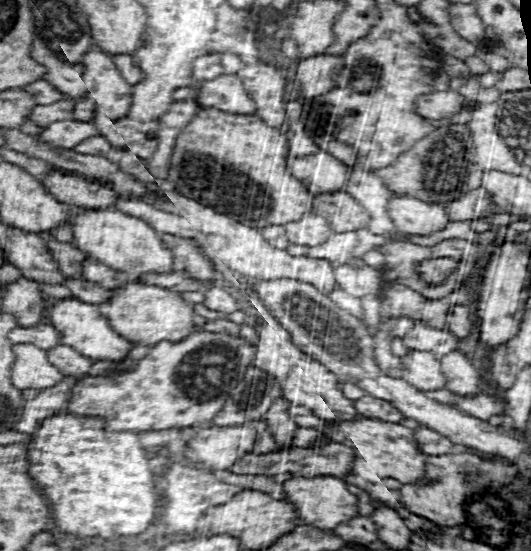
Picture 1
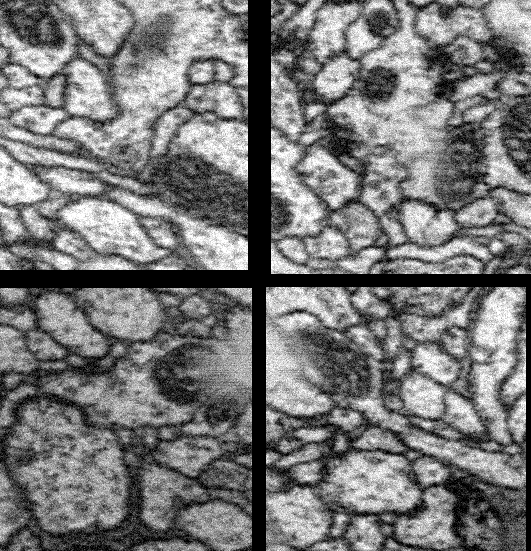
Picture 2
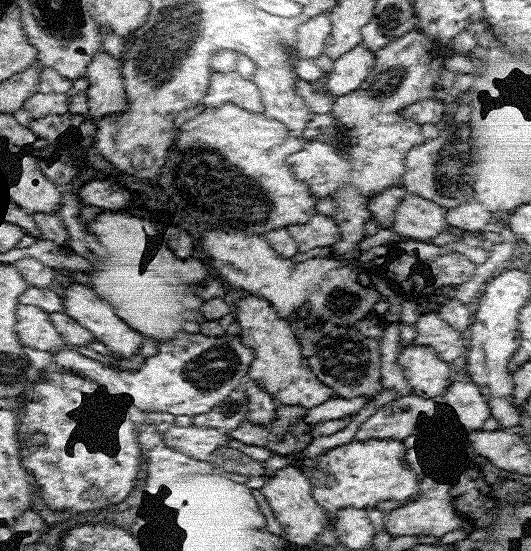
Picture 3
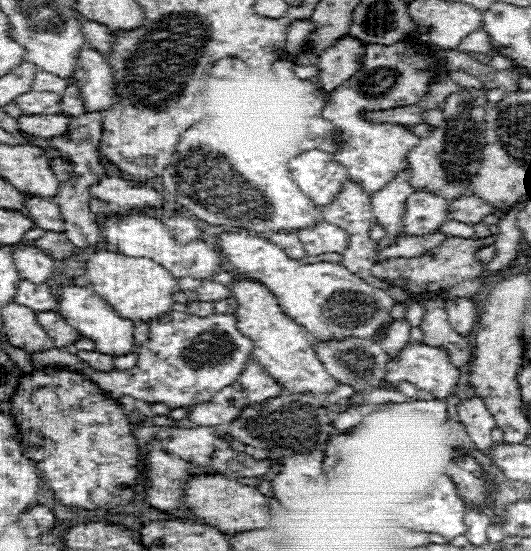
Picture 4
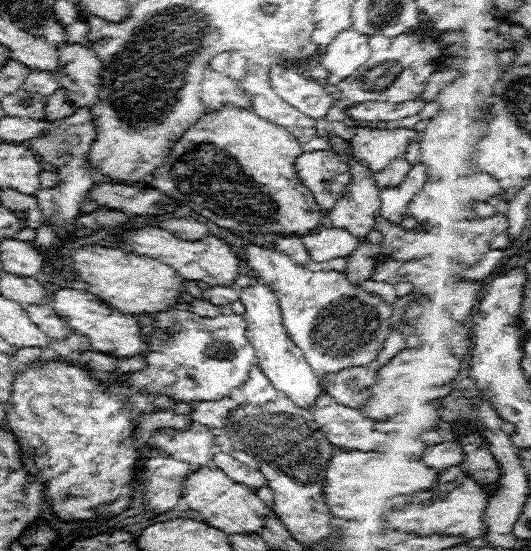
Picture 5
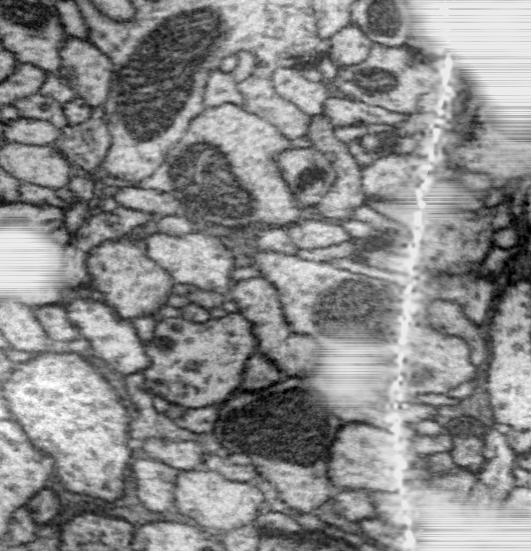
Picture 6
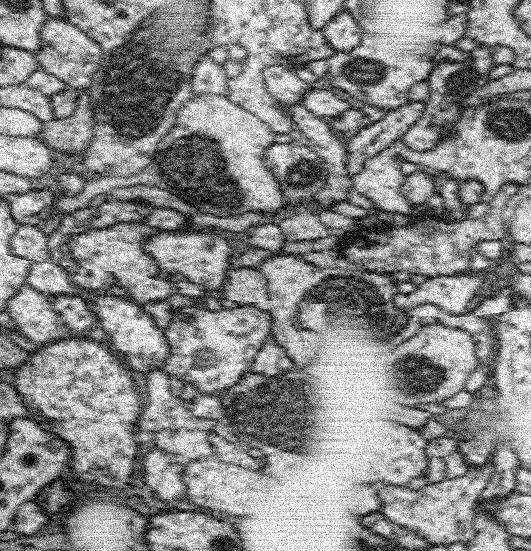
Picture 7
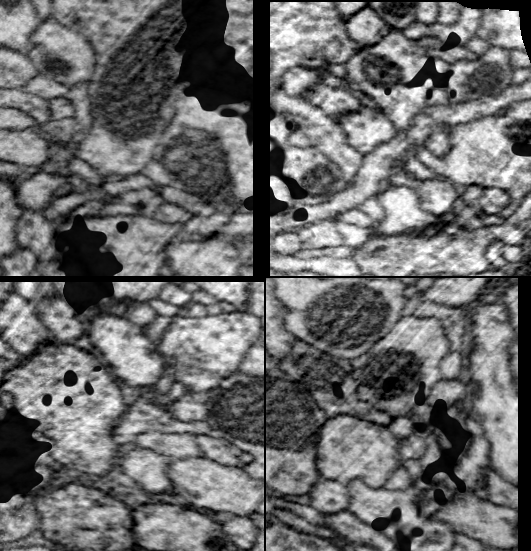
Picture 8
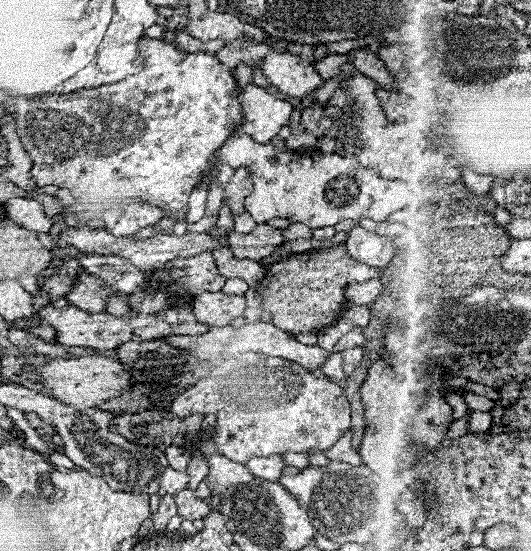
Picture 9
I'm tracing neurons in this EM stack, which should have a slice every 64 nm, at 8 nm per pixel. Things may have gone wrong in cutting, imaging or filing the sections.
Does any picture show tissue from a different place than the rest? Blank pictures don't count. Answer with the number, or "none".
9

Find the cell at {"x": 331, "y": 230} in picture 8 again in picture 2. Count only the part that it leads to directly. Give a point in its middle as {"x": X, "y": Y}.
{"x": 331, "y": 244}

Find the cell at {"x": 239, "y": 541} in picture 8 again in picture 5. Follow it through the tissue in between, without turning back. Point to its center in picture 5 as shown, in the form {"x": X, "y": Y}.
{"x": 250, "y": 548}

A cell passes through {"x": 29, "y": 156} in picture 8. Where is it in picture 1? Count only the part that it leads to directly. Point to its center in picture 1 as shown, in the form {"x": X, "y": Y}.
{"x": 23, "y": 201}

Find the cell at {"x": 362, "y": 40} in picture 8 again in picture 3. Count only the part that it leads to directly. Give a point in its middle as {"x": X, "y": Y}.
{"x": 350, "y": 71}

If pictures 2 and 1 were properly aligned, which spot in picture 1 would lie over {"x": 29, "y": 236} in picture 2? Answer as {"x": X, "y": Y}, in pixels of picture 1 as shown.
{"x": 51, "y": 260}

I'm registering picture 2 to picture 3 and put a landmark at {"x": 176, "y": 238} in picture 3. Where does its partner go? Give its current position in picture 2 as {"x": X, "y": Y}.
{"x": 160, "y": 225}

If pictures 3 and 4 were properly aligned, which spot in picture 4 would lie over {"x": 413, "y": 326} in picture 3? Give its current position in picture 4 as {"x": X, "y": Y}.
{"x": 418, "y": 334}

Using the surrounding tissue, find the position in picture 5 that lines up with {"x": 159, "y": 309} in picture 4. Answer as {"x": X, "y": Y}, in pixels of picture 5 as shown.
{"x": 165, "y": 309}

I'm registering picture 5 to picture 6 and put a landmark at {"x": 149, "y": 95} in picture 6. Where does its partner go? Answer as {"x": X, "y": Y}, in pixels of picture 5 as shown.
{"x": 141, "y": 89}

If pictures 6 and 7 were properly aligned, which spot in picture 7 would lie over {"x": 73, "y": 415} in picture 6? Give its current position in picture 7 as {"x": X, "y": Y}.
{"x": 87, "y": 411}

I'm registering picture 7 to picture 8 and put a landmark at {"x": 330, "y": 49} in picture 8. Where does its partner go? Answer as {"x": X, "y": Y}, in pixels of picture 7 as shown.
{"x": 309, "y": 48}

